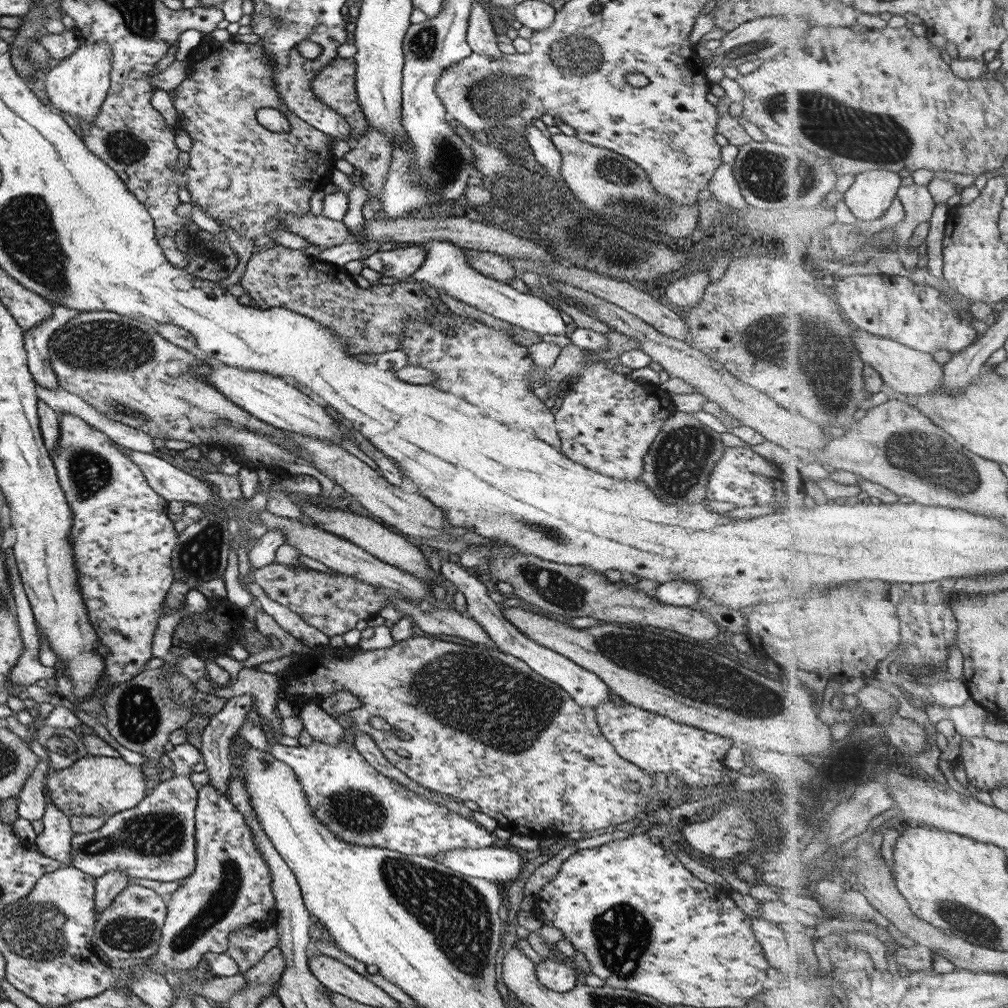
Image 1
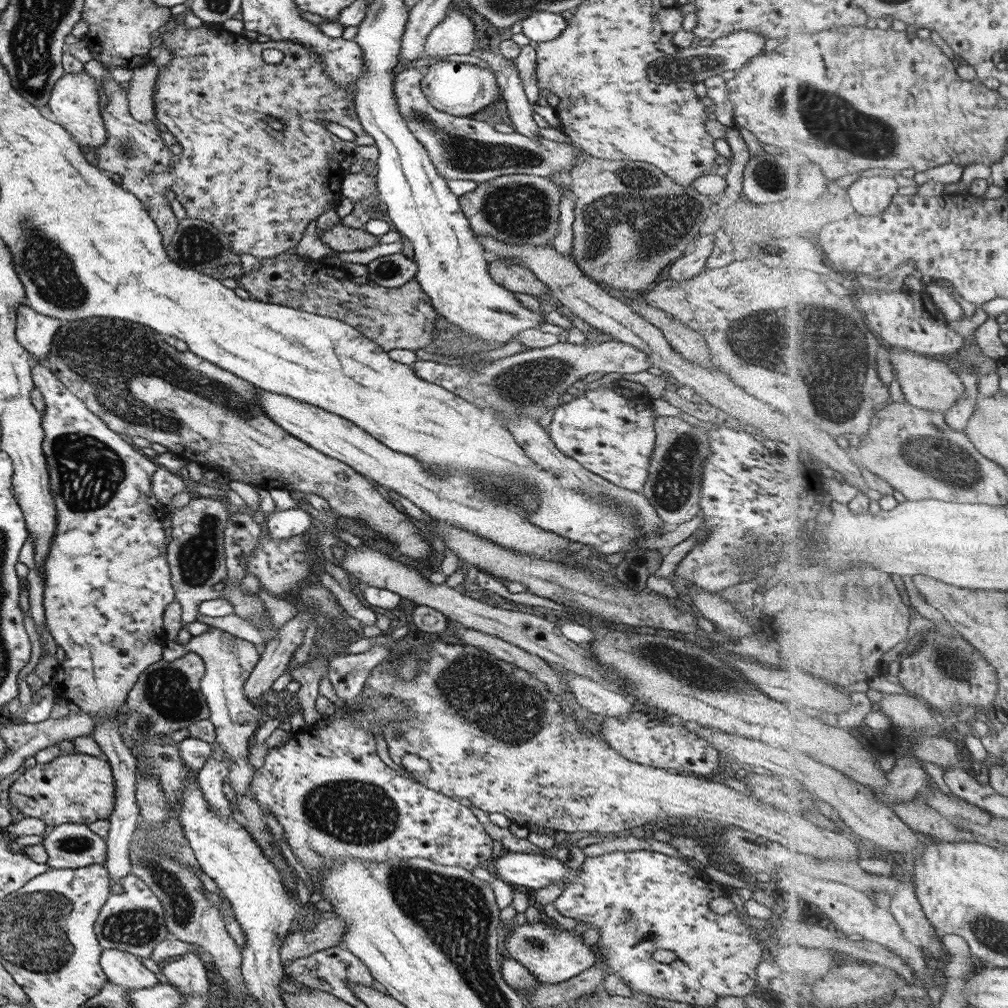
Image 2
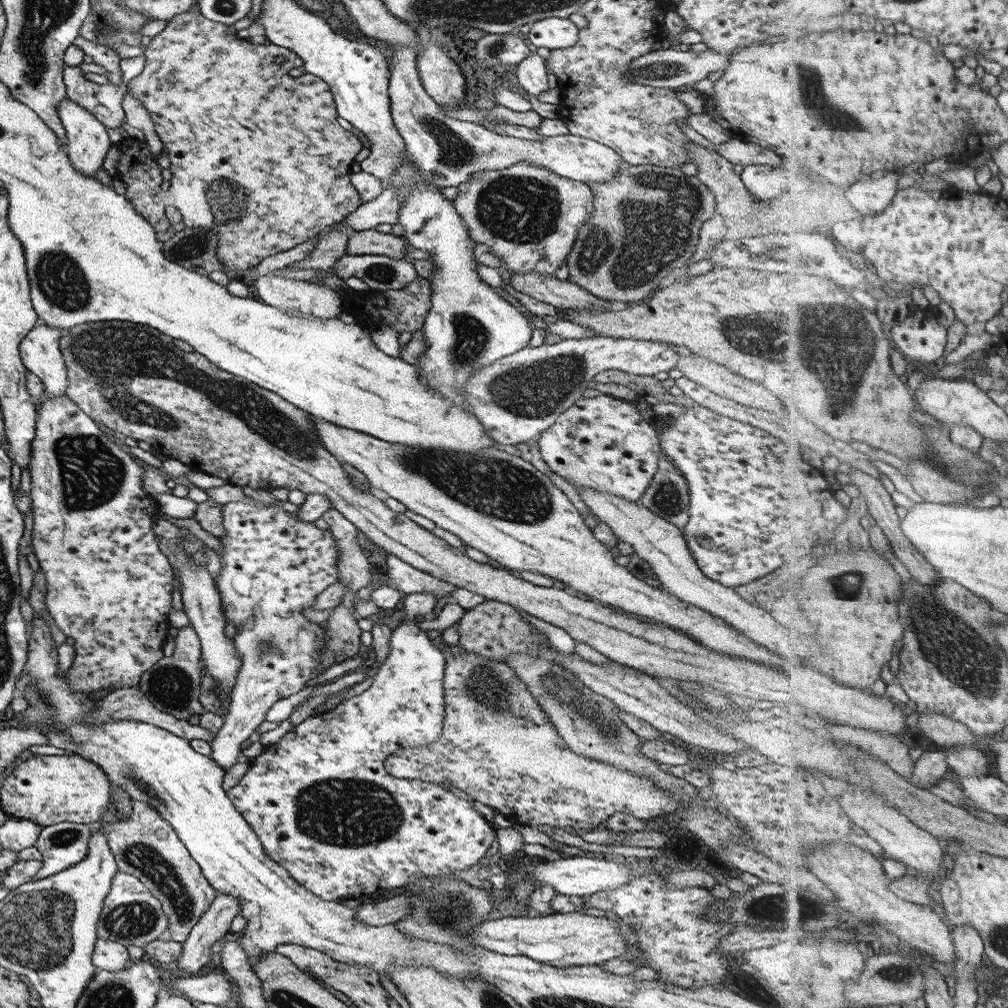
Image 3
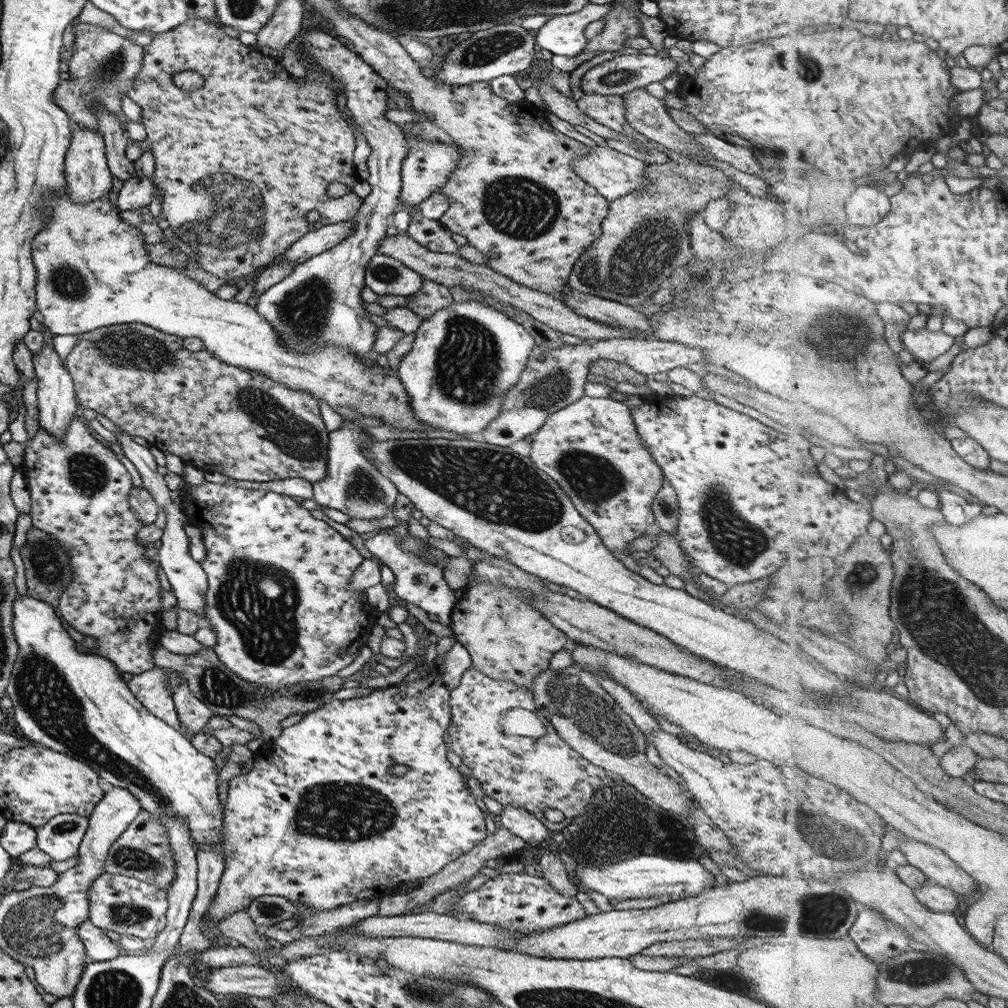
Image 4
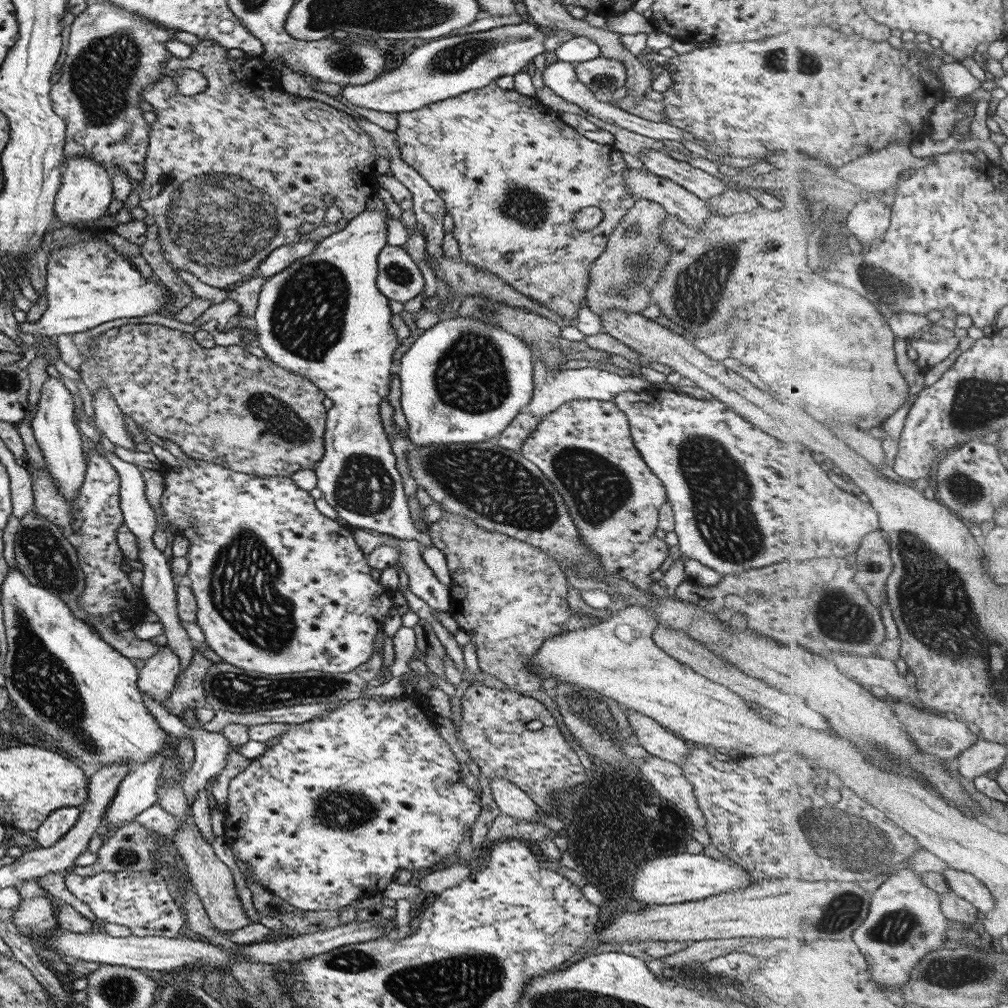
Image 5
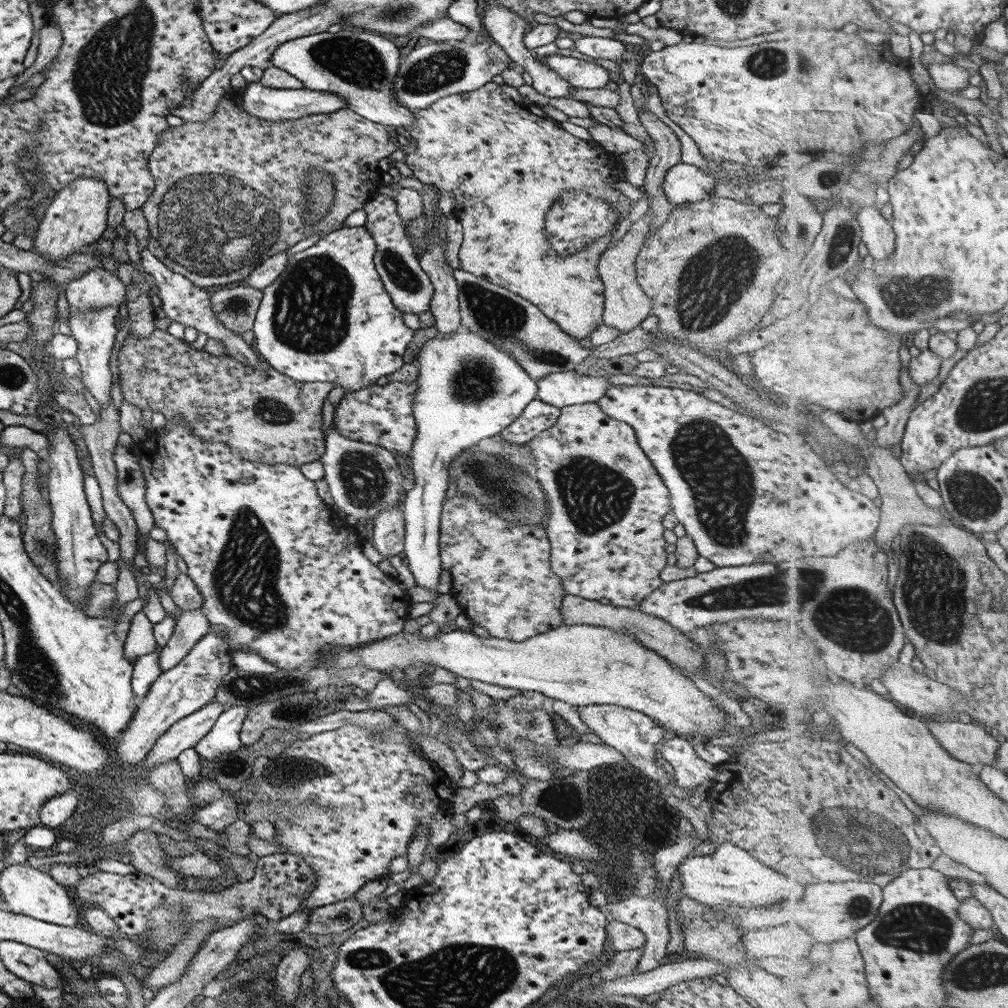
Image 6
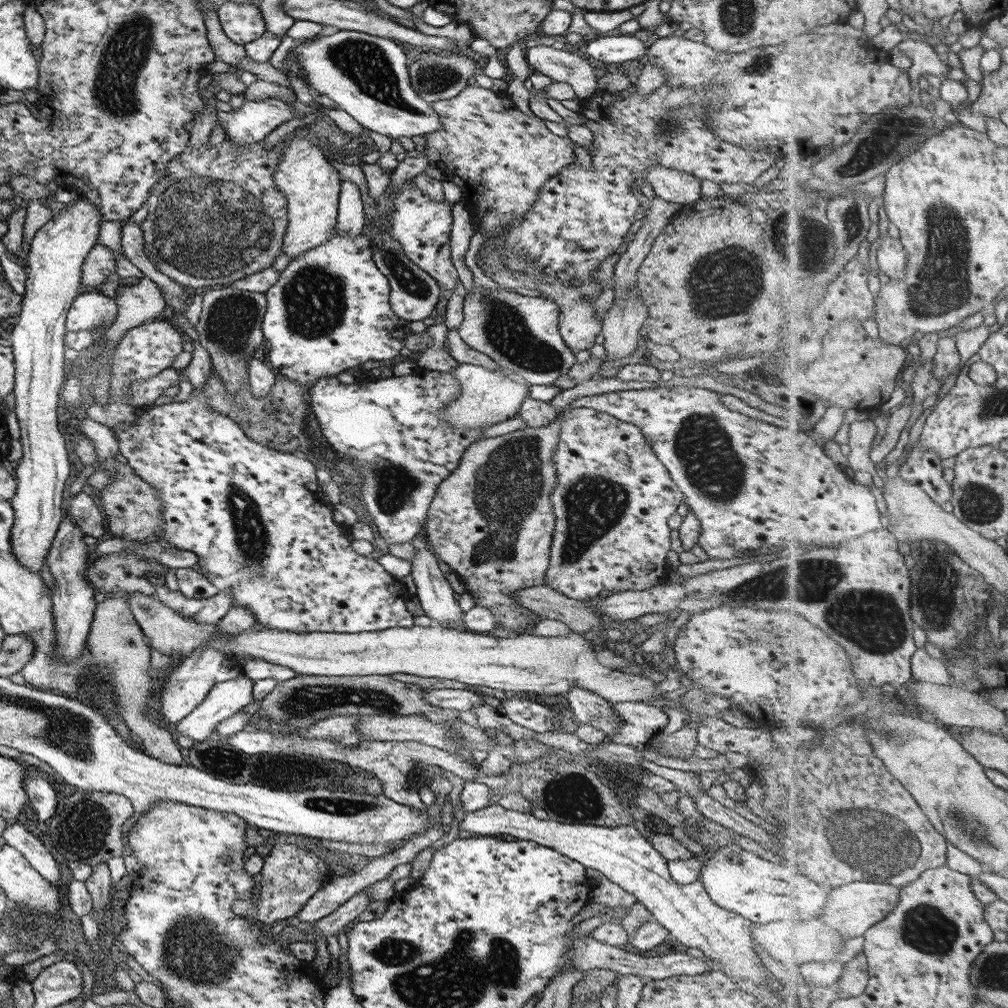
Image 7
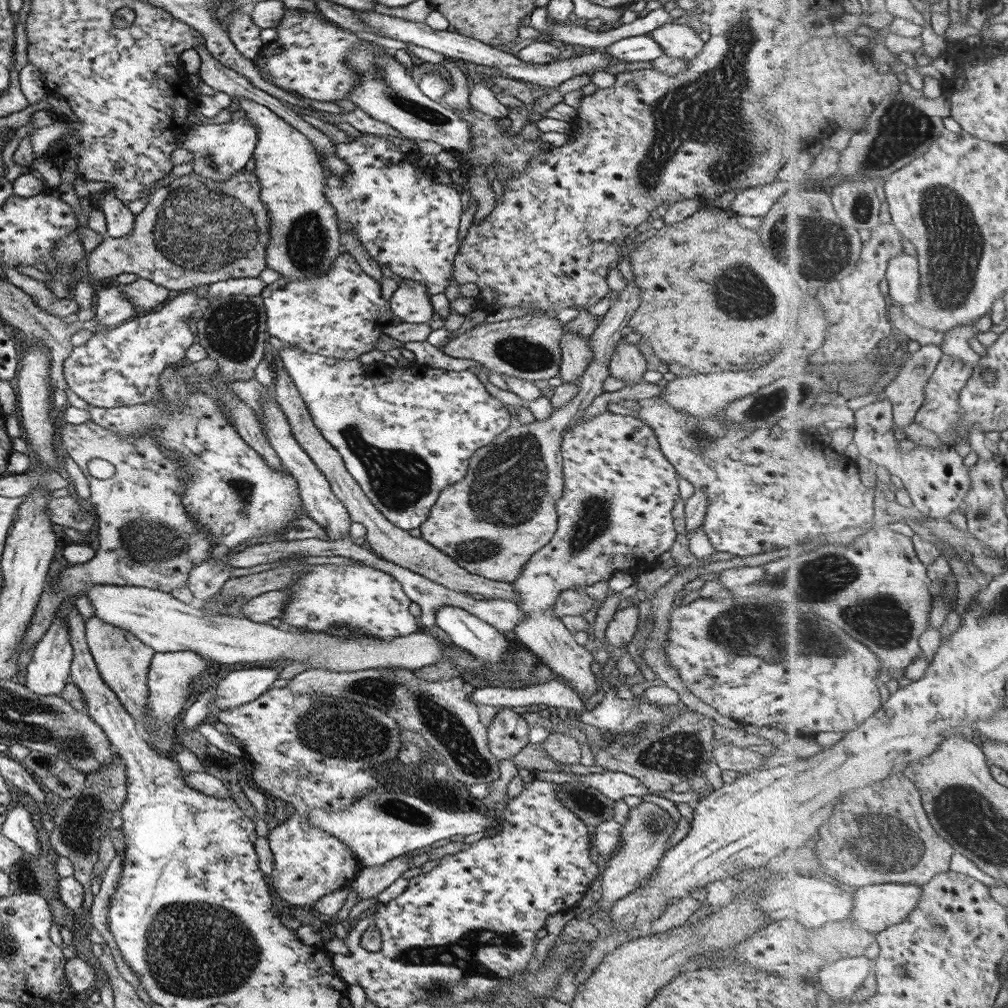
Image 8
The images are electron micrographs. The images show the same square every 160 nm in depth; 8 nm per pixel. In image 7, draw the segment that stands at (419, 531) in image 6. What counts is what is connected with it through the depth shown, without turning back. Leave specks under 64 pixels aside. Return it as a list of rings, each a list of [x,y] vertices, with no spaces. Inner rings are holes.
[[[457,363],[451,371],[447,371],[459,381],[461,385],[460,395],[452,400],[444,410],[442,421],[452,427],[462,429],[483,429],[503,422],[520,410],[523,398],[528,396],[528,388],[525,382],[517,379],[505,369],[491,364],[491,368],[485,369],[481,365],[471,365],[467,363]],[[422,524],[422,530],[418,534],[413,541],[411,540],[416,550],[414,559],[410,563],[409,574],[416,586],[416,594],[414,596],[418,598],[420,607],[431,623],[447,624],[447,626],[456,631],[465,631],[467,628],[464,622],[464,612],[459,609],[459,605],[454,599],[454,592],[445,580],[441,568],[437,565],[437,558],[435,558],[433,553],[427,551],[427,547],[423,543],[426,540],[424,524]]]

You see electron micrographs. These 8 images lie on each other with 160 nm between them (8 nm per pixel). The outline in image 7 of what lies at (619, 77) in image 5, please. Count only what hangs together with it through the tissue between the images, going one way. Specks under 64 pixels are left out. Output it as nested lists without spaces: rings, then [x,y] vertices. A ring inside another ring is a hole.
[[[538,45],[524,48],[523,56],[531,70],[547,75],[553,81],[570,84],[577,99],[587,99],[600,92],[596,69],[587,60],[570,52],[570,48],[553,49]]]

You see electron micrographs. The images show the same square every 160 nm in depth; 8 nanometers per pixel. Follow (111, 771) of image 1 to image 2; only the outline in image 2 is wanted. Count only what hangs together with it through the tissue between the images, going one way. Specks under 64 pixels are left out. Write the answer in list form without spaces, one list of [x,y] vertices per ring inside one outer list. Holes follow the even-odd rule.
[[[69,754],[57,756],[50,762],[35,764],[27,768],[23,774],[13,780],[8,791],[9,806],[18,817],[38,818],[47,828],[59,824],[91,825],[97,820],[104,820],[112,811],[114,803],[114,782],[111,768],[107,760],[102,762],[95,756],[85,754]]]

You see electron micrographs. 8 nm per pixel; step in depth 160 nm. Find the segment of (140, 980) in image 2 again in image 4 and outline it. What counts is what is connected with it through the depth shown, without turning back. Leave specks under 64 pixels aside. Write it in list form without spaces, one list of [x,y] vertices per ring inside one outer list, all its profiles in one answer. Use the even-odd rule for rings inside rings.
[[[88,918],[75,927],[75,932],[86,954],[95,962],[103,962],[122,953],[117,943],[112,942],[104,930],[93,926]]]

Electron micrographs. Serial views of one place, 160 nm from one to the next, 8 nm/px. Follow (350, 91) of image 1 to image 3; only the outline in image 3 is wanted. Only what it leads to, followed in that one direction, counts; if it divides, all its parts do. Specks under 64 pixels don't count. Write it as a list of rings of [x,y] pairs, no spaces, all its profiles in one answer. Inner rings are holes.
[[[189,11],[182,12],[181,14],[176,14],[173,18],[170,18],[167,22],[163,30],[161,30],[157,35],[153,36],[151,39],[145,41],[144,46],[142,47],[142,55],[144,58],[144,67],[139,71],[139,74],[135,75],[135,78],[131,78],[126,82],[126,92],[129,93],[135,100],[138,100],[141,103],[141,106],[145,108],[151,122],[153,123],[153,130],[155,134],[159,137],[161,141],[162,148],[167,152],[167,158],[169,158],[169,172],[171,173],[171,178],[169,179],[170,185],[168,187],[168,192],[173,198],[173,206],[175,207],[175,211],[179,213],[181,217],[181,222],[185,229],[213,229],[214,232],[219,237],[217,246],[215,248],[215,255],[217,255],[217,259],[220,260],[220,263],[226,268],[226,270],[246,270],[247,268],[255,267],[256,264],[259,264],[263,258],[267,258],[267,256],[272,256],[273,254],[278,254],[281,252],[285,252],[290,250],[291,248],[309,240],[311,237],[315,237],[315,234],[322,233],[326,231],[328,228],[332,228],[336,226],[342,218],[345,218],[347,214],[353,213],[356,208],[362,204],[357,191],[354,189],[354,186],[351,184],[350,176],[351,176],[351,163],[353,162],[353,158],[355,155],[363,148],[366,143],[360,137],[356,136],[355,132],[347,131],[343,129],[335,118],[337,118],[336,108],[334,105],[334,98],[332,97],[331,91],[329,90],[329,86],[327,86],[326,82],[323,82],[320,78],[313,76],[309,73],[301,74],[300,76],[289,76],[289,70],[291,68],[301,68],[303,66],[302,60],[291,50],[283,48],[281,46],[277,46],[269,43],[268,45],[255,45],[252,44],[248,39],[241,39],[234,34],[225,33],[225,29],[227,26],[220,22],[215,22],[205,18],[199,11]],[[276,56],[285,56],[284,61],[275,64],[273,59]]]

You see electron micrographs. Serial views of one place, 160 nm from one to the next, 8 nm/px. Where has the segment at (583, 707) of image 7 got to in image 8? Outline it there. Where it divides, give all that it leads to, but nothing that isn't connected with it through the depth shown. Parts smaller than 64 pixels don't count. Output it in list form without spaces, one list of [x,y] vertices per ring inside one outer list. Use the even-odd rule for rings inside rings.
[[[605,411],[577,425],[575,423],[562,436],[560,455],[562,493],[555,504],[555,532],[545,546],[531,554],[518,577],[510,582],[518,596],[516,605],[524,612],[524,617],[514,626],[513,632],[526,648],[543,660],[542,664],[563,677],[567,686],[581,696],[581,700],[587,700],[599,688],[589,669],[593,654],[586,651],[583,644],[579,645],[576,637],[560,624],[550,609],[552,603],[562,590],[575,585],[584,588],[599,580],[609,580],[618,570],[637,575],[659,566],[658,556],[668,550],[677,534],[671,521],[671,509],[680,498],[676,472],[662,455],[654,432],[643,421],[631,416]]]

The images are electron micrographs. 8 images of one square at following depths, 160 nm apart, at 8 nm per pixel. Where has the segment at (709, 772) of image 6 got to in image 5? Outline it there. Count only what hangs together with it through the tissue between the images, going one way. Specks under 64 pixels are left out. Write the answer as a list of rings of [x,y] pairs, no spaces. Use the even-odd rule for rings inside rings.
[[[624,710],[626,720],[634,733],[634,743],[639,744],[649,755],[671,762],[681,763],[687,757],[688,742],[669,733],[657,722],[633,711]]]

